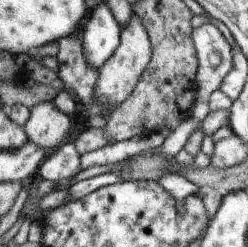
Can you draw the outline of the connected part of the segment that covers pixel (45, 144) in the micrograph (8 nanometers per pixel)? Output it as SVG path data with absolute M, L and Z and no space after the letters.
M45 101L33 105L29 110L23 129L26 139L35 147L50 153L72 138L73 119L61 113L52 101Z

